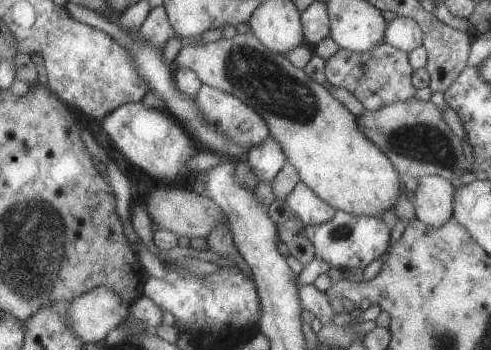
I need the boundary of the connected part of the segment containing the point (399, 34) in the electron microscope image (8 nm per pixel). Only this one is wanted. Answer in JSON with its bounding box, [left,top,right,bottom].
[384,16,423,54]

